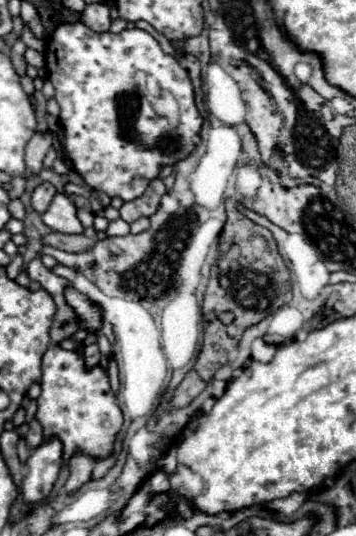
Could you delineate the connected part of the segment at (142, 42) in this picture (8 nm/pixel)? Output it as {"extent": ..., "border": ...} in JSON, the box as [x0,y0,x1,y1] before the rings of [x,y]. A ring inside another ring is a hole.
{"extent":[45,23,203,201],"border":[[[65,23],[55,29],[45,59],[47,77],[55,87],[55,99],[61,107],[59,125],[65,135],[65,153],[89,187],[103,191],[109,197],[133,201],[153,179],[159,177],[159,171],[165,165],[183,161],[195,149],[193,137],[199,135],[203,119],[195,107],[189,75],[173,55],[163,53],[159,43],[147,31],[135,27],[123,29],[121,33],[95,33],[83,23]],[[165,93],[173,95],[175,105],[169,115],[157,115],[151,97]]]}

